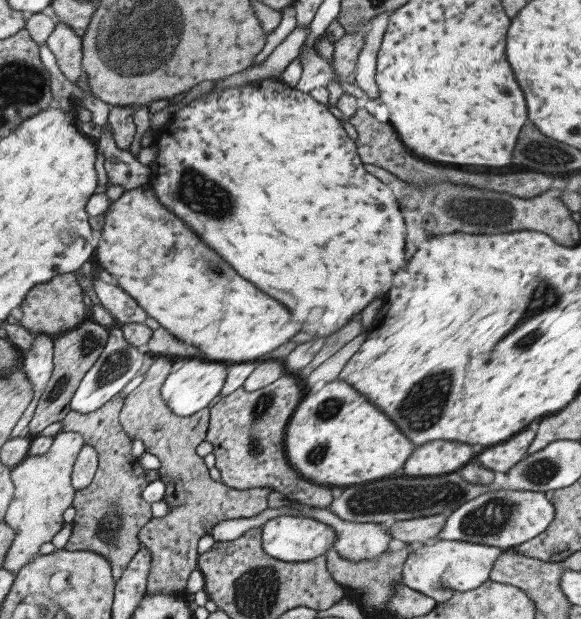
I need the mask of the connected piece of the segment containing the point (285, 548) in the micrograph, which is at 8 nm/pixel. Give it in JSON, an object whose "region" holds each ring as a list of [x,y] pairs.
{"region":[[[299,516],[271,517],[262,525],[261,529],[264,552],[276,560],[293,564],[311,561],[320,555],[325,556],[334,547],[338,538],[336,531],[330,525],[316,519]]]}

